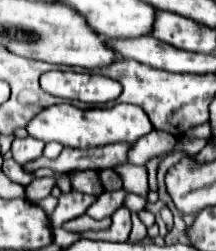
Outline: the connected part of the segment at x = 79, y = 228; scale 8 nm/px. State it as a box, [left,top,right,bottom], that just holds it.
[62,214,112,234]

